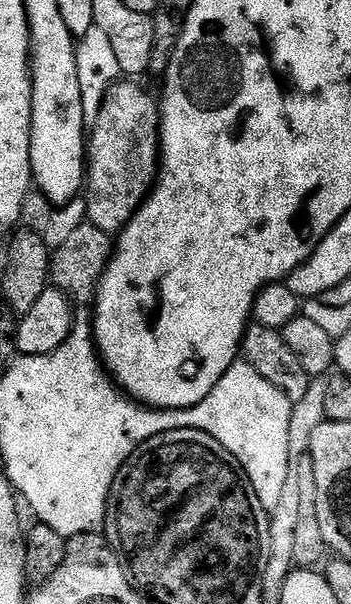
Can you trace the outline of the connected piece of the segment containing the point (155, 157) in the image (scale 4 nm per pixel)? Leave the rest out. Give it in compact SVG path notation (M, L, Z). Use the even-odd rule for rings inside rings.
M120 80L111 87L111 91L105 96L101 104L99 114L94 118L92 128L89 130L89 145L85 150L85 198L87 194L87 215L86 221L91 222L97 228L101 228L105 233L115 236L127 227L136 210L142 206L143 202L151 193L156 181L157 175L161 169L161 106L158 101L155 102L139 86L134 86L134 81Z

